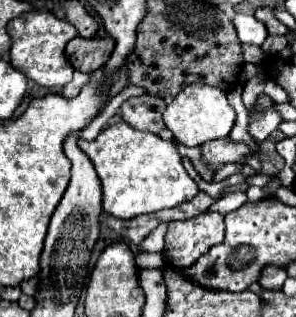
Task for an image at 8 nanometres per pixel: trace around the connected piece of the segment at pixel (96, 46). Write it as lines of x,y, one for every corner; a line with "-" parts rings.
75,37
73,41
67,43
67,59
71,65
81,71
81,73
93,73
105,67
115,43
111,37
93,37
93,39
83,39

